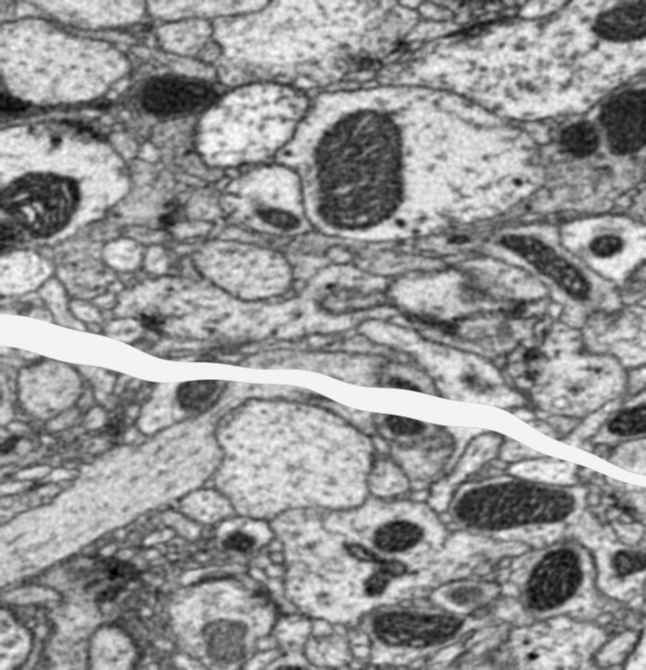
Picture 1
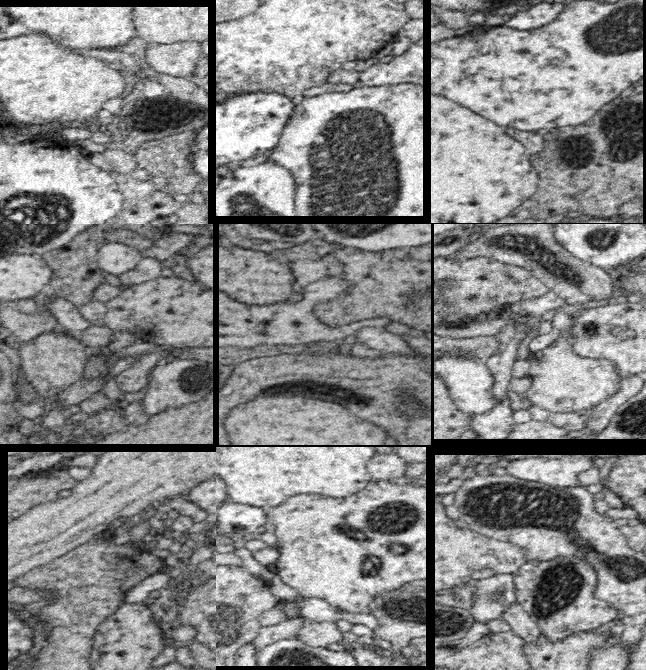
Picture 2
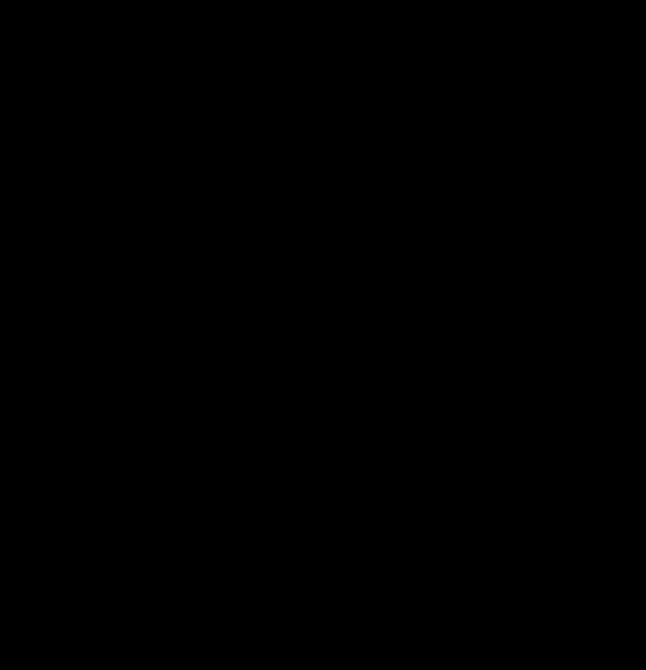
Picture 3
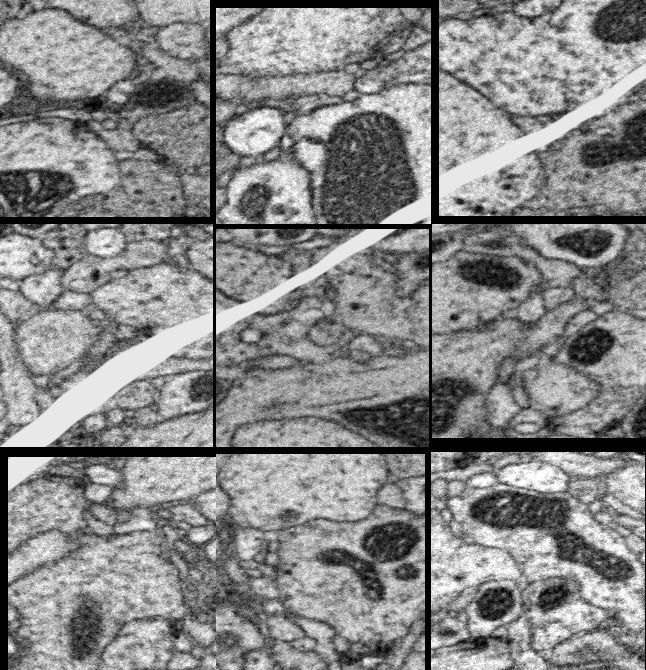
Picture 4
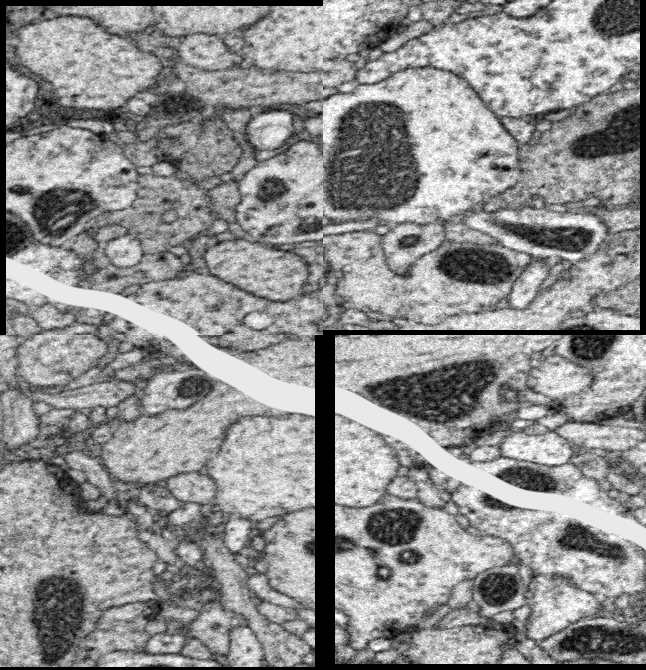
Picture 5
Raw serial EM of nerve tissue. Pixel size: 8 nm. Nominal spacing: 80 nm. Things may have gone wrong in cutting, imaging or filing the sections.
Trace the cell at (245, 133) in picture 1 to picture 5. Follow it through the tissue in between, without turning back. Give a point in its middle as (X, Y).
(267, 131)

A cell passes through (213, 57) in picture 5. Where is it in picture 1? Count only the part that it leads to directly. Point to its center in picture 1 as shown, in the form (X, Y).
(188, 37)

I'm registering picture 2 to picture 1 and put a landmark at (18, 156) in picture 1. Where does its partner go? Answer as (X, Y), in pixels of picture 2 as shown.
(7, 174)

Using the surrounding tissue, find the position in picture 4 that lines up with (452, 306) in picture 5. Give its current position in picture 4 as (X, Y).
(462, 313)

